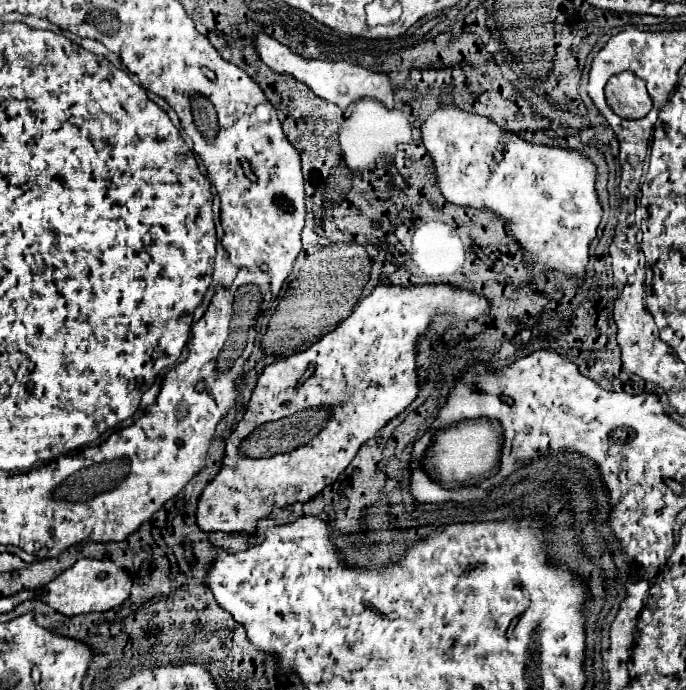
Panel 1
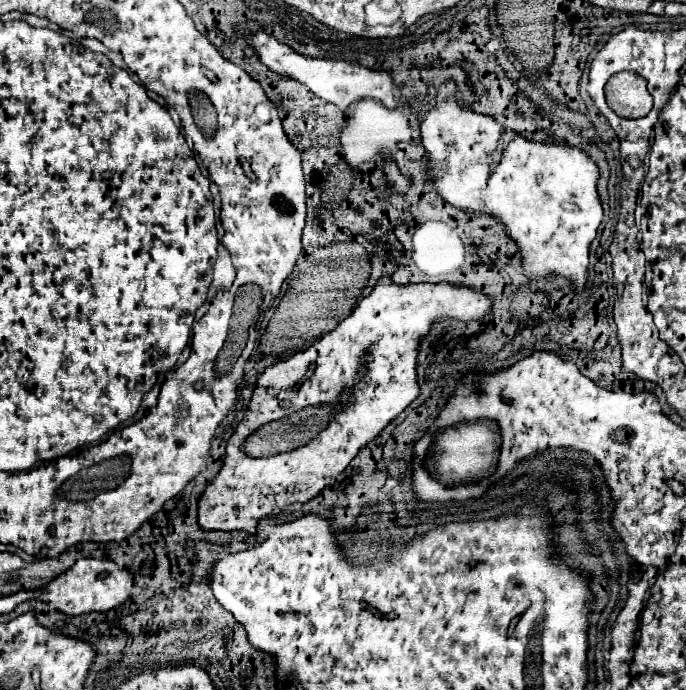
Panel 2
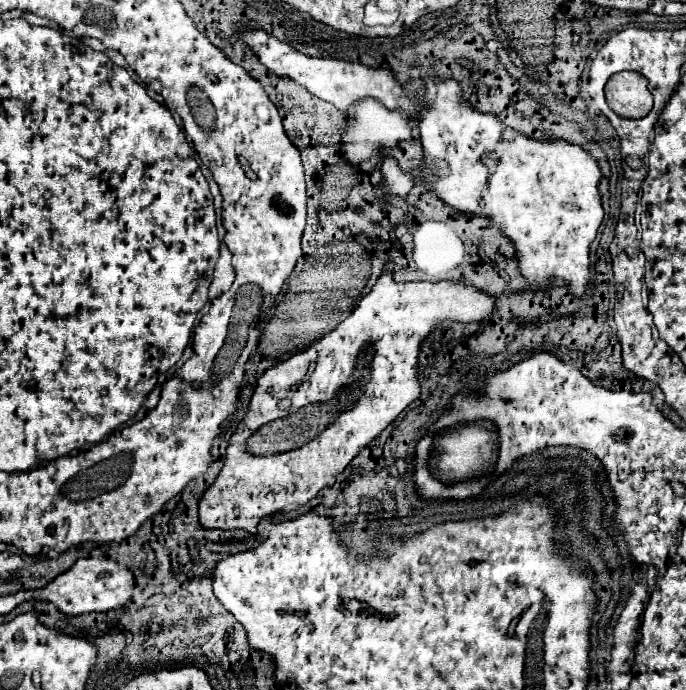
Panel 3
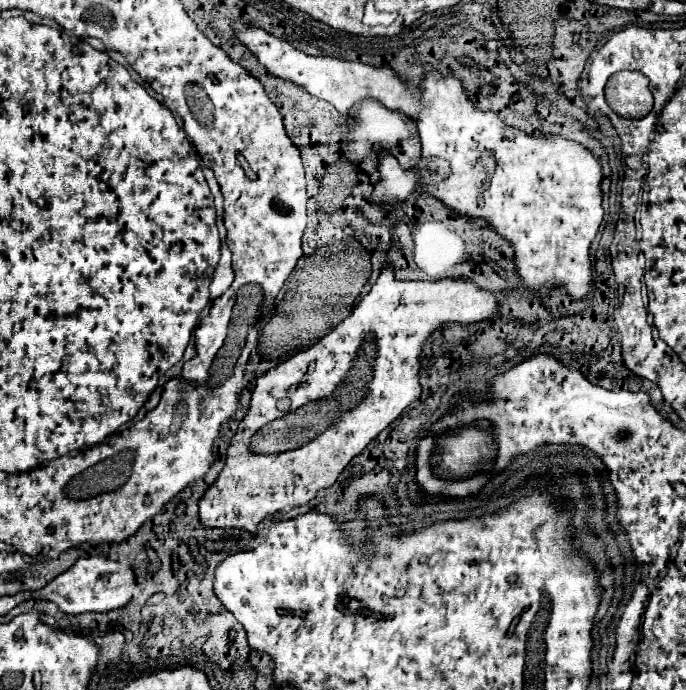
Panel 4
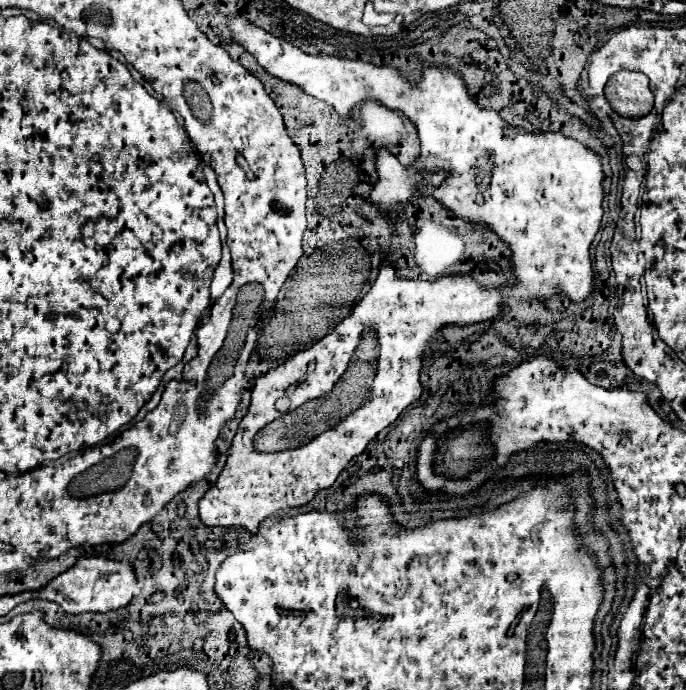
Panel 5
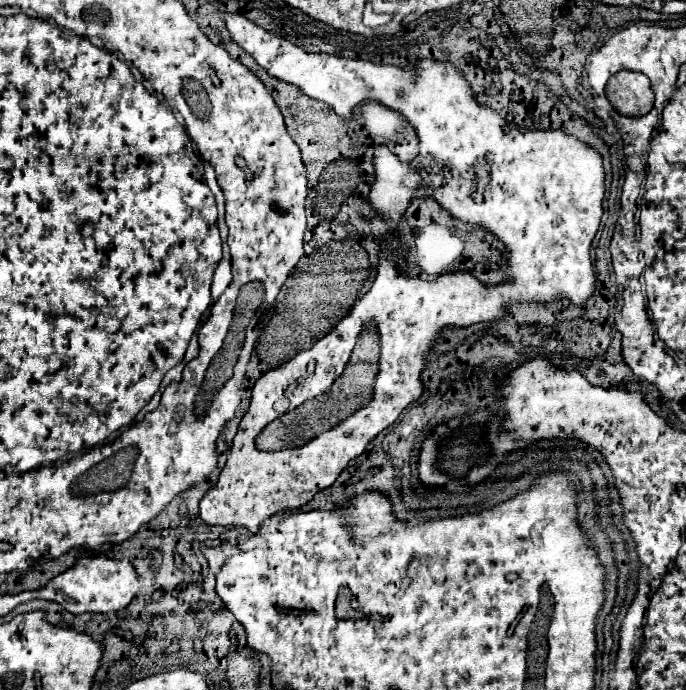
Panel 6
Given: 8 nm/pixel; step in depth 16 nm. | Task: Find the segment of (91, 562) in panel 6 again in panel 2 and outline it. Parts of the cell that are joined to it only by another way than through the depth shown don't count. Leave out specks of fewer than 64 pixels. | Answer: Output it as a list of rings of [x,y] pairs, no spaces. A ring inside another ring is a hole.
[[[82,558],[72,568],[56,576],[50,584],[42,590],[36,590],[38,598],[54,606],[58,612],[66,616],[78,616],[88,612],[108,612],[112,608],[122,606],[132,594],[132,574],[116,566],[112,560],[98,560],[98,558]]]

